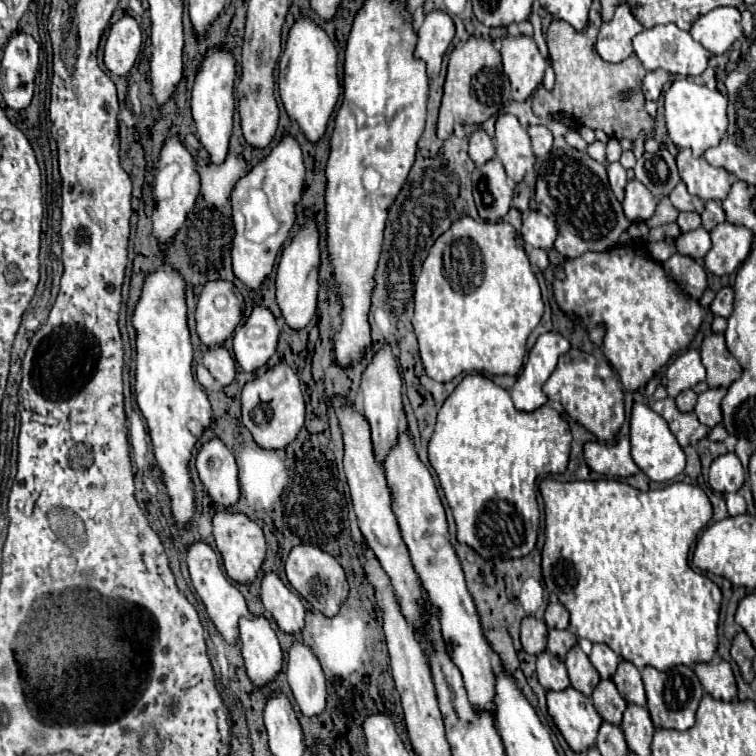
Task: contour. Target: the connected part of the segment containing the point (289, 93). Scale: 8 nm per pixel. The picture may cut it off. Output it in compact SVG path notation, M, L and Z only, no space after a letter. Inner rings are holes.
M298 19L290 29L286 49L280 57L278 93L288 117L298 123L310 143L316 143L324 135L328 119L340 97L340 81L336 49L330 37L310 19Z

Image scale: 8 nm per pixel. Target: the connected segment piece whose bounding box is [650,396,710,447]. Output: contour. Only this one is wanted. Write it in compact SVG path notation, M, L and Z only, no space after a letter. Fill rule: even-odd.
M668 396L666 399L662 399L662 401L654 401L650 407L652 407L658 415L662 415L662 417L666 419L670 431L674 433L674 437L678 439L678 443L680 443L682 447L686 447L686 445L690 445L690 443L694 443L694 441L700 441L700 439L706 437L708 431L710 431L706 425L702 425L702 423L698 421L698 417L694 415L694 411L690 411L690 413L680 413L680 411L676 409L675 399L672 399L672 397Z

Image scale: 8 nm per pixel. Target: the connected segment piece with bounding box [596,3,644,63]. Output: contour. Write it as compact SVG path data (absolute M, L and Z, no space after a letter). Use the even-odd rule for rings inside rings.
M626 3L618 5L612 21L602 23L600 27L596 41L598 55L608 63L620 63L628 59L634 53L632 37L638 35L642 29L644 27L636 21L630 7Z

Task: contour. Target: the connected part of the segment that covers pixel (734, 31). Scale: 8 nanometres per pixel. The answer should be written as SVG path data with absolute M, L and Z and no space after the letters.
M716 7L694 21L690 35L710 53L720 55L742 35L740 11L736 7Z

